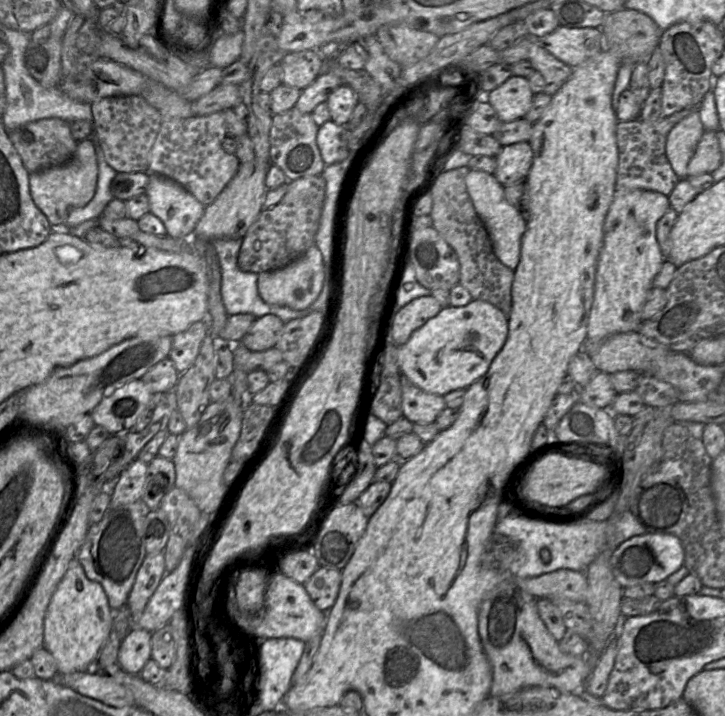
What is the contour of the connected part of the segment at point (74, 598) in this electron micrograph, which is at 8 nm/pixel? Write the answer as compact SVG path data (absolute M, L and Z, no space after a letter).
M78 559L71 560L58 583L44 617L43 647L54 657L58 674L89 671L113 628L114 611L100 583L90 580Z

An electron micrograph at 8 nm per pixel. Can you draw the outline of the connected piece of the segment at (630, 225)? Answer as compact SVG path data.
M615 188L615 196L603 228L604 239L597 262L594 300L590 310L587 341L597 342L613 334L637 331L642 324L641 313L648 292L665 261L656 239L656 225L669 208L671 205L668 197L659 192L632 190L617 193Z

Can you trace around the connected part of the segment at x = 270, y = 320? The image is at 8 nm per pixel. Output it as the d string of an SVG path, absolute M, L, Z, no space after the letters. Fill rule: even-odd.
M273 314L258 317L242 337L241 342L250 351L273 348L282 334L284 324Z

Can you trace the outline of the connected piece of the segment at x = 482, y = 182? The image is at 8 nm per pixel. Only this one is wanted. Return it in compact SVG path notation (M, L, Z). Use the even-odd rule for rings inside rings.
M470 169L465 177L465 183L475 210L489 234L496 257L506 267L515 271L520 261L521 240L527 229L521 212L507 202L504 186L494 174Z

